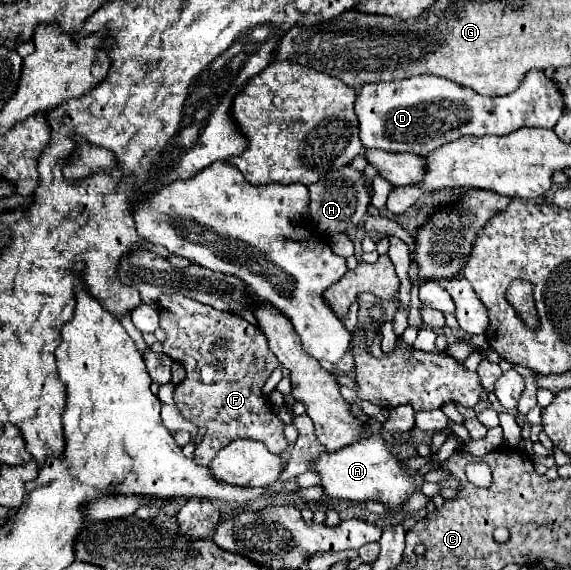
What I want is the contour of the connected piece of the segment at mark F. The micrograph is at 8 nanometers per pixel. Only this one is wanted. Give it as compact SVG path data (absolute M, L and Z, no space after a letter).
M162 294L158 298L158 312L160 312L160 328L166 332L164 354L168 354L172 360L184 364L184 368L188 372L186 380L174 388L174 404L188 422L206 428L202 444L194 452L194 462L198 466L208 466L210 460L224 446L228 446L230 442L234 442L238 438L262 440L270 452L282 454L288 448L288 440L284 436L286 424L272 412L272 402L262 394L264 382L280 366L280 362L270 352L268 340L260 332L260 328L230 314L230 312L214 310L214 308L204 306L202 302L194 302L182 294Z

